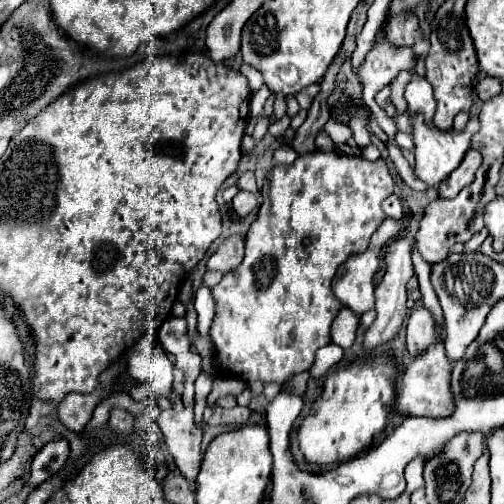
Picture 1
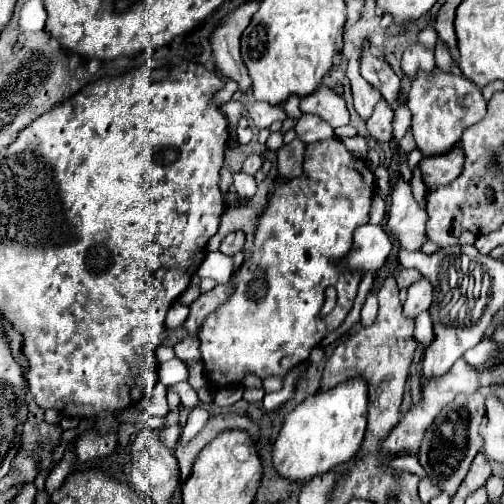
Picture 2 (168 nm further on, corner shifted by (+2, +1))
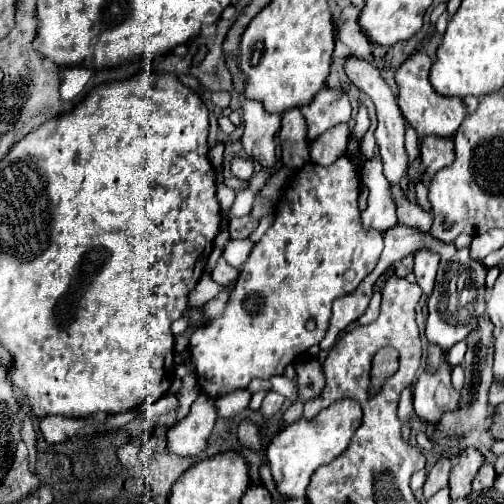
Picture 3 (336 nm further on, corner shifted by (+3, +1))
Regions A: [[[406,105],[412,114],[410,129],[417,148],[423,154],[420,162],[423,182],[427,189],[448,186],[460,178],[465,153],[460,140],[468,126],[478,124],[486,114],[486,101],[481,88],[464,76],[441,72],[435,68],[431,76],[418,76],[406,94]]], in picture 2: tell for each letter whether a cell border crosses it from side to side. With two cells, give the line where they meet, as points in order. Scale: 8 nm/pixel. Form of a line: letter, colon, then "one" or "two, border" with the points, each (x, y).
A: two, border (459, 143), (440, 156), (423, 157)

